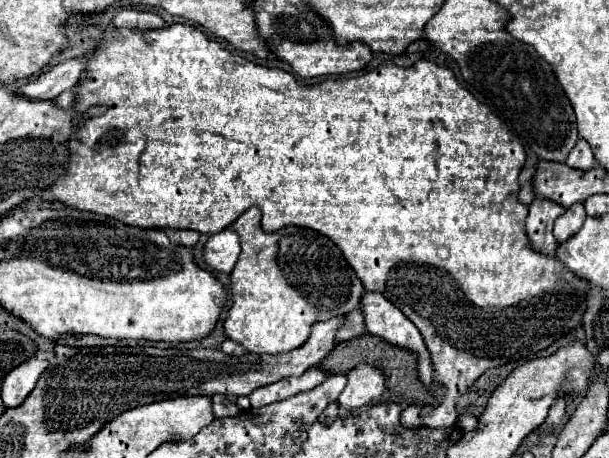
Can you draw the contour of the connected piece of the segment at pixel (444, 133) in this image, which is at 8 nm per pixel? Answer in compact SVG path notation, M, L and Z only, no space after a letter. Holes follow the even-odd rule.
M176 23L176 25L168 25L168 27L162 27L162 29L154 29L154 31L138 31L138 29L126 29L126 31L120 31L120 33L114 33L112 39L102 39L102 33L98 29L90 29L90 35L100 39L100 45L98 45L98 51L90 57L90 63L88 63L88 69L86 69L86 79L80 81L80 91L78 91L78 99L76 99L76 105L78 105L78 111L86 111L88 107L92 105L106 105L108 111L100 117L90 117L86 119L84 123L80 123L78 131L76 131L76 137L72 137L70 141L70 151L72 151L72 159L70 159L70 169L68 173L56 181L56 185L52 185L50 193L54 193L54 197L58 201L62 201L64 205L68 207L76 207L76 209L82 209L82 211L92 211L92 213L100 213L100 215L106 215L106 217L112 217L112 219L118 219L122 223L128 223L132 227L144 227L144 229L194 229L198 233L216 233L216 231L224 231L226 227L230 227L246 209L250 209L252 205L260 207L262 211L262 229L264 231L278 231L286 225L296 225L296 227L306 227L306 229L312 229L312 231L318 231L322 235L326 235L328 239L332 239L336 243L336 247L344 253L344 259L348 261L348 265L354 269L354 273L358 275L358 279L362 281L364 289L366 291L378 291L382 295L386 295L386 289L388 289L388 301L392 301L418 329L420 333L424 335L424 341L426 341L426 347L430 351L430 357L432 357L432 365L436 367L436 379L440 383L444 383L448 387L448 397L444 401L440 401L434 409L432 407L420 407L420 405L410 405L402 411L400 415L400 425L406 427L406 429L416 429L416 425L426 425L426 427L432 427L432 429L448 429L448 427L454 427L456 423L456 407L454 407L454 401L458 399L458 395L466 393L474 381L490 367L498 367L498 365L504 365L508 361L518 361L522 357L528 357L540 349L546 349L548 345L552 345L562 333L574 329L580 325L580 313L584 313L584 301L586 301L586 295L588 295L588 285L584 285L584 281L580 281L580 277L576 277L570 269L564 269L564 265L560 265L558 259L554 257L544 257L544 255L538 255L530 249L528 245L528 237L526 237L526 231L524 231L524 219L526 219L526 207L518 201L518 175L520 175L520 169L526 161L526 153L520 145L520 141L506 129L506 125L494 115L490 113L488 105L476 101L472 97L470 91L466 91L464 87L458 85L454 73L448 69L448 67L440 67L432 61L418 61L416 65L412 67L398 67L394 63L384 63L380 67L376 67L374 71L368 71L368 73L362 73L358 77L350 77L350 79L326 79L322 83L314 83L314 85L306 85L306 83L300 83L292 73L288 71L282 71L282 69L270 69L270 67L264 67L264 65L258 65L258 63L252 63L240 55L232 55L228 49L224 49L220 43L216 41L210 41L200 29L192 27L192 25L184 25L184 23ZM440 249L446 249L448 255L442 259L440 257Z

